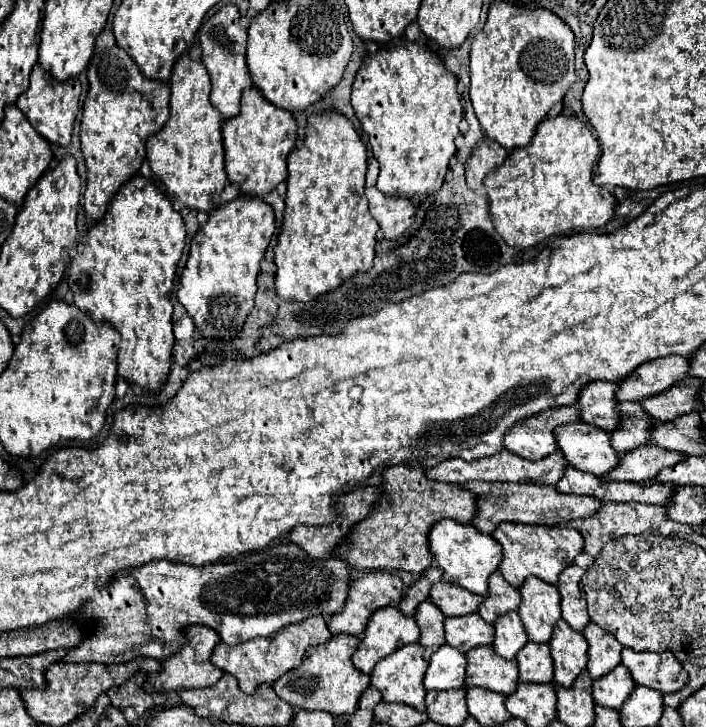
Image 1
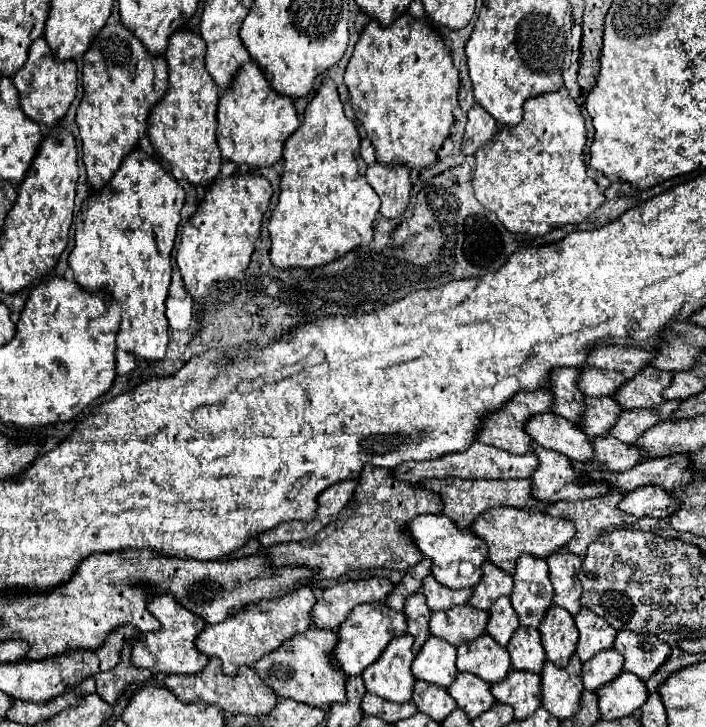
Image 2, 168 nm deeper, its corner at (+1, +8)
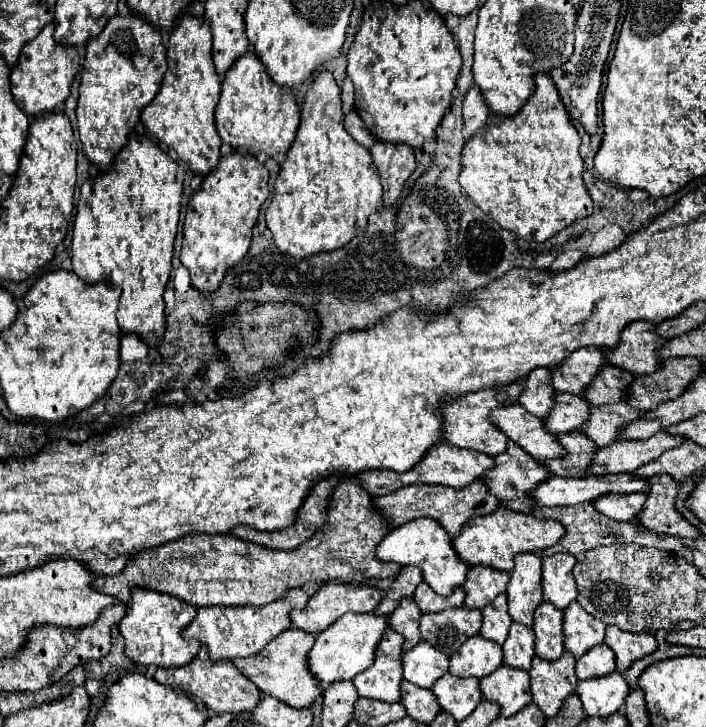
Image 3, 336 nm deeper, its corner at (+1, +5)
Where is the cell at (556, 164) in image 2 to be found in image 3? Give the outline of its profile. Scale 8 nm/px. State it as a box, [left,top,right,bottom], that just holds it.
[457,72,593,242]

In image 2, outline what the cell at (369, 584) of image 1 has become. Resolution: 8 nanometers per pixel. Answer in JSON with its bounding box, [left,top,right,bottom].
[311,577,393,631]

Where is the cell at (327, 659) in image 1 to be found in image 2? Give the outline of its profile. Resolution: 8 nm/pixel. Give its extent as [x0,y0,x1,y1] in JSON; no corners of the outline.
[255,627,347,707]

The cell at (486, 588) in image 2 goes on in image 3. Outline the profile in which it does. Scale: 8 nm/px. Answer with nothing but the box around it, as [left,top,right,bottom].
[465,566,511,608]

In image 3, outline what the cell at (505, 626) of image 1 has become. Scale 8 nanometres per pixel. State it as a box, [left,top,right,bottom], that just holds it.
[481,594,513,644]

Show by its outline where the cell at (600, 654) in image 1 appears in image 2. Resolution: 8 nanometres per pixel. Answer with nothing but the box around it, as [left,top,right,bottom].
[575,607,617,663]

